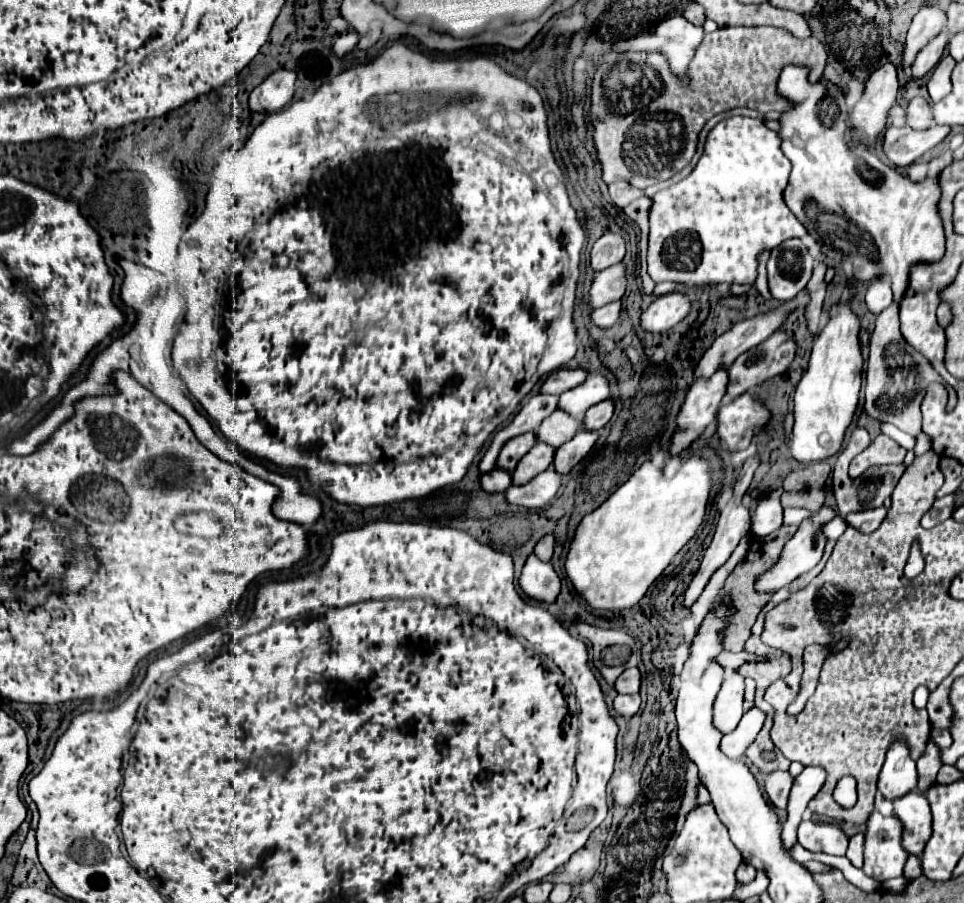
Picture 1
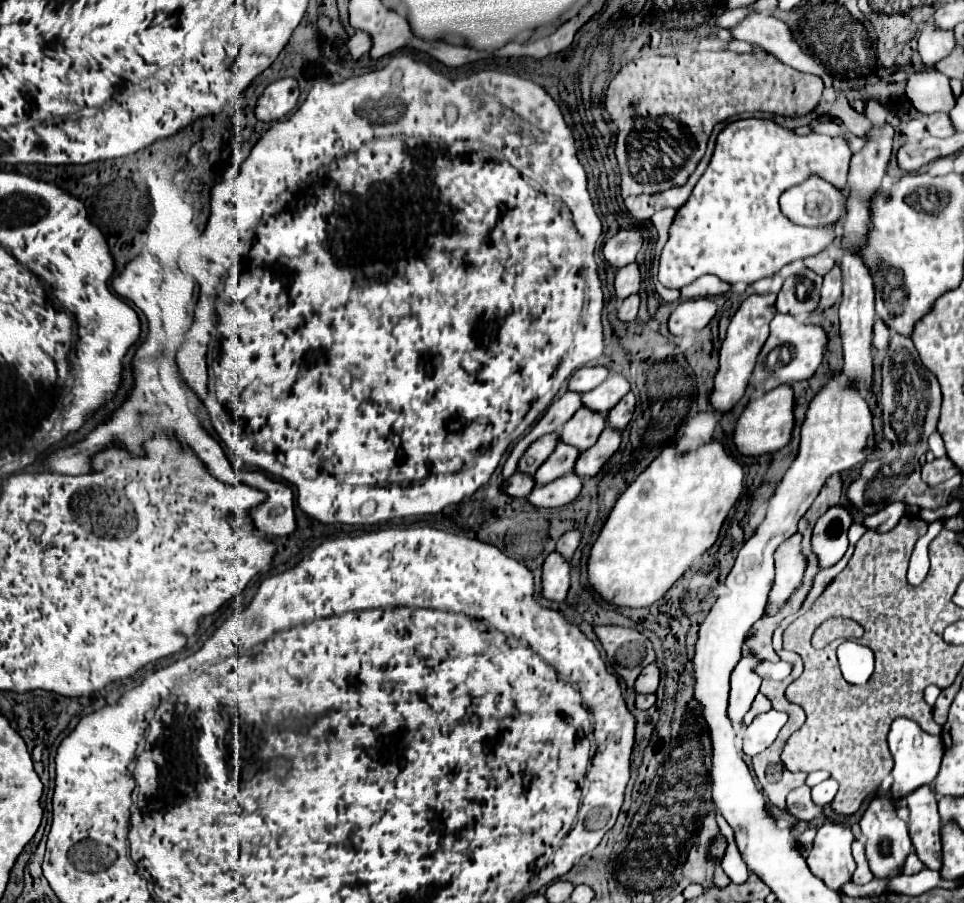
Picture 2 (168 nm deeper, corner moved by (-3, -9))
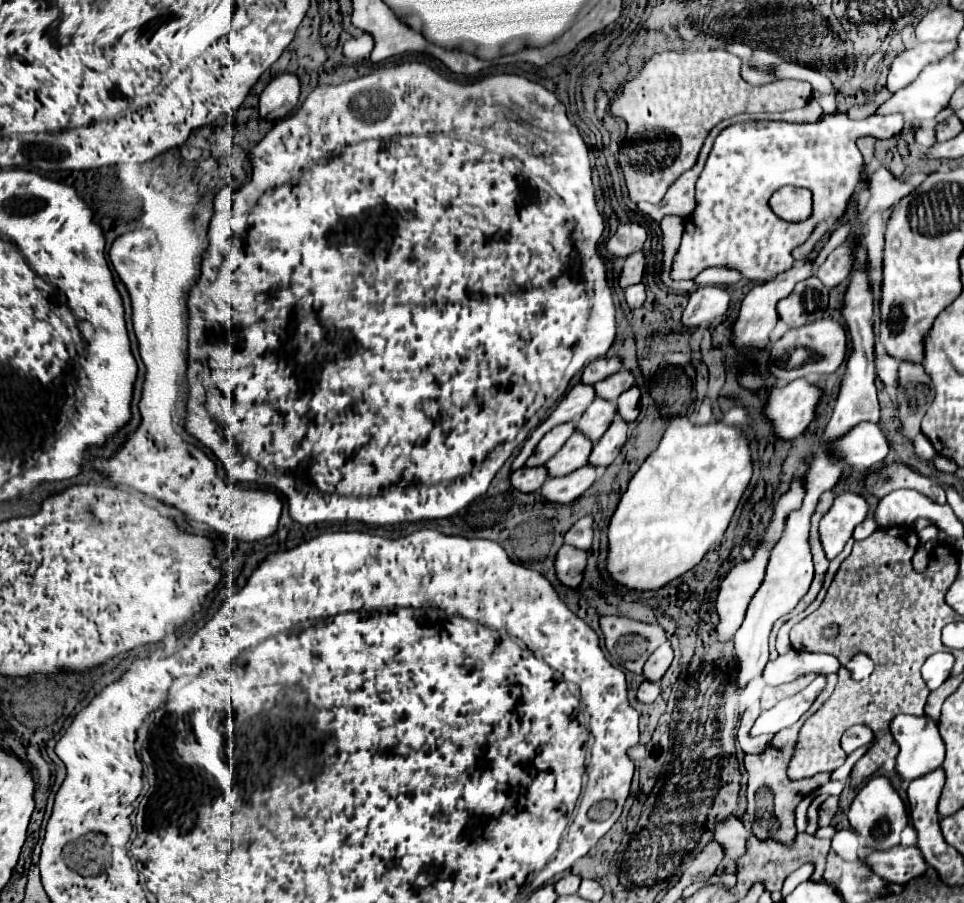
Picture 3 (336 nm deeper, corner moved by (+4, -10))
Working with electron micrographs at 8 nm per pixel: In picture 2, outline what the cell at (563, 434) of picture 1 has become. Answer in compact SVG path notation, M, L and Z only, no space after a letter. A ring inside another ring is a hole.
M587 406L577 410L577 414L563 426L561 440L565 444L577 446L579 450L587 450L597 442L601 432L607 428L605 414L599 414Z

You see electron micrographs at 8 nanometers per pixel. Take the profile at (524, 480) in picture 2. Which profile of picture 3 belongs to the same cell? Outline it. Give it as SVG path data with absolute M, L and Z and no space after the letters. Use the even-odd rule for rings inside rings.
M522 467L510 475L510 483L514 489L518 489L522 493L532 493L532 491L538 491L542 487L546 477L548 475L546 475L544 467L532 467L532 469Z

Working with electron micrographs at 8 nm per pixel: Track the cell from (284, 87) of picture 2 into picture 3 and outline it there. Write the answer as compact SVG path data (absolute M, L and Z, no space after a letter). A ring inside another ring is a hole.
M282 73L274 77L260 95L258 113L262 119L282 119L298 103L300 81L292 73Z

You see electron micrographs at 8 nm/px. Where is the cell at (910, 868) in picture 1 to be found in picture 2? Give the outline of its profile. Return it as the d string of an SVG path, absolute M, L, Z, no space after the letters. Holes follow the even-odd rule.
M911 850L909 858L905 860L905 866L901 868L901 874L917 874L917 872L921 872L923 868L925 868L925 866L923 866L923 862L917 858L915 850Z

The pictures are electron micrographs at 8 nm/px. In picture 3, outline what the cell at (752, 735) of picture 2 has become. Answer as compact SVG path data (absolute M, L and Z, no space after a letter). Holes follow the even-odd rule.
M818 677L804 691L800 691L796 697L788 697L788 699L780 701L778 705L774 705L772 709L762 711L750 729L750 737L774 735L780 729L794 725L800 719L800 715L804 711L808 711L808 707L812 705L812 701L818 697L818 693L822 689L824 689L824 679Z

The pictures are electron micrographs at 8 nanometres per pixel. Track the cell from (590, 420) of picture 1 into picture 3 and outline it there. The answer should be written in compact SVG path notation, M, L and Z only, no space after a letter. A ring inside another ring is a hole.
M630 387L628 391L624 391L620 397L618 397L618 415L626 421L626 423L632 423L638 413L640 413L640 391L638 387Z

